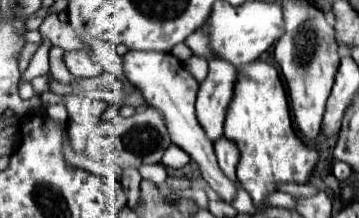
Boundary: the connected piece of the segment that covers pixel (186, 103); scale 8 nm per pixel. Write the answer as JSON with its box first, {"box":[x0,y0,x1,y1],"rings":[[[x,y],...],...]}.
{"box":[123,50,237,202],"rings":[[[129,50],[123,56],[123,70],[127,80],[141,92],[145,104],[149,108],[155,108],[163,114],[167,132],[171,136],[171,142],[177,144],[181,150],[185,150],[191,160],[197,162],[201,176],[209,182],[209,186],[227,202],[233,200],[237,186],[231,186],[231,180],[219,170],[213,142],[207,142],[207,136],[203,134],[203,128],[199,126],[195,118],[195,98],[199,92],[199,82],[189,74],[185,64],[175,58],[171,52],[137,52]]]}

